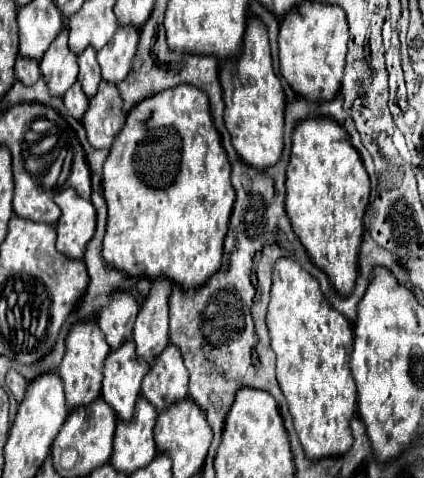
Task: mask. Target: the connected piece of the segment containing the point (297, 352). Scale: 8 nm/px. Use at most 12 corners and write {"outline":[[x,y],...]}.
{"outline":[[293,257],[267,325],[307,459],[353,445],[353,327]]}

